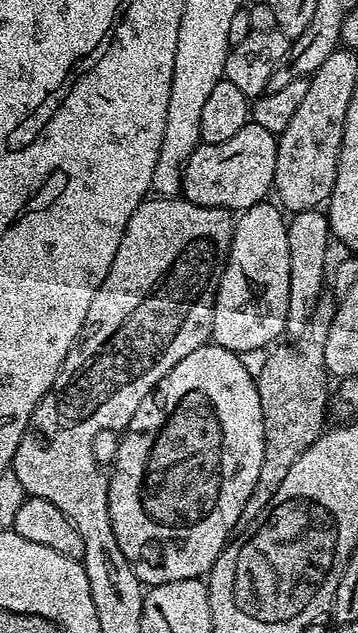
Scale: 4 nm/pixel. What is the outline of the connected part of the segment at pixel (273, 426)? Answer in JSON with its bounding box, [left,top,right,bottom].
[245,292,337,515]

